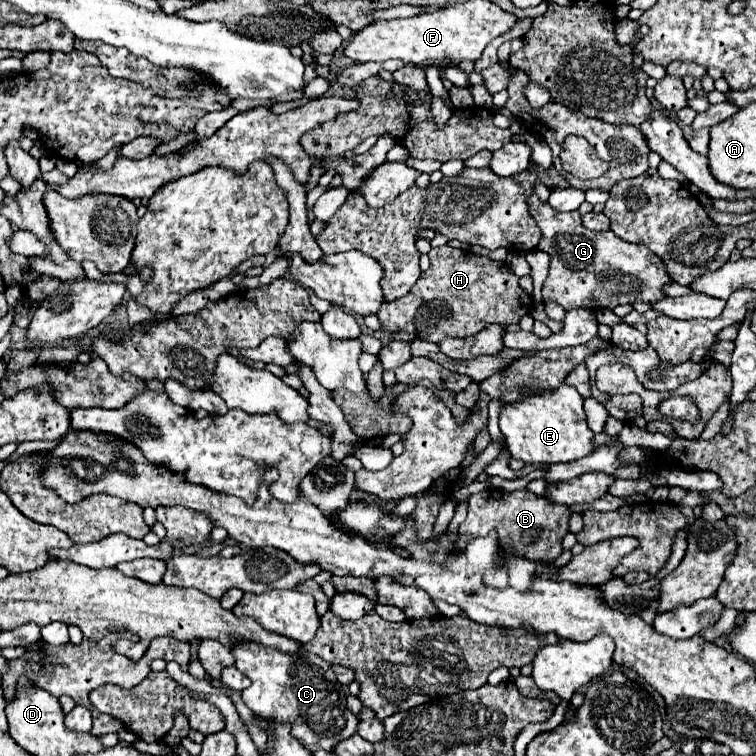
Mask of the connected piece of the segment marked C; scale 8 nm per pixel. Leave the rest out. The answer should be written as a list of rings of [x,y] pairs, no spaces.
[[[255,642],[235,646],[233,656],[235,668],[253,680],[251,686],[241,692],[243,702],[259,714],[259,718],[275,718],[275,722],[291,724],[293,738],[297,738],[307,750],[315,752],[321,748],[331,754],[341,740],[347,740],[357,732],[359,718],[347,710],[343,686],[337,682],[331,666],[319,656],[309,650],[285,654]]]

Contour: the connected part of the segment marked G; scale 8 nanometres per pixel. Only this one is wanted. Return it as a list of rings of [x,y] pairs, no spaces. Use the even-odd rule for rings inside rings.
[[[531,194],[529,208],[541,228],[539,250],[551,256],[549,276],[543,288],[543,302],[561,304],[567,312],[573,308],[585,308],[599,312],[603,308],[613,310],[621,304],[635,302],[659,302],[665,298],[663,288],[673,284],[665,272],[663,260],[651,254],[647,246],[631,244],[621,240],[615,232],[595,232],[581,224],[581,214],[575,210],[573,216],[557,214],[549,204],[543,204],[537,194]]]

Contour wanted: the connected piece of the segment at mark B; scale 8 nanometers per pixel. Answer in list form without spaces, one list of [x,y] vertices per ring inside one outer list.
[[[517,490],[513,494],[503,494],[495,496],[489,492],[489,496],[471,494],[469,496],[469,506],[467,506],[467,518],[459,526],[459,546],[463,548],[469,538],[481,536],[483,532],[489,530],[499,530],[499,536],[503,542],[513,546],[519,554],[531,560],[539,562],[553,562],[563,554],[563,538],[569,532],[569,518],[571,510],[565,504],[555,504],[547,498],[535,496],[529,490]]]

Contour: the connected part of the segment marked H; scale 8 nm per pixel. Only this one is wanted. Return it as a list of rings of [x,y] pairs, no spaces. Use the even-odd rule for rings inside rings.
[[[449,244],[431,248],[429,252],[431,266],[429,270],[421,272],[419,280],[411,288],[411,292],[399,300],[385,302],[383,308],[379,308],[377,316],[381,322],[381,330],[389,334],[407,332],[417,334],[417,338],[429,340],[439,344],[443,338],[467,338],[481,332],[487,324],[519,324],[519,320],[529,314],[531,310],[531,296],[519,286],[519,276],[505,264],[491,260],[487,256],[477,256],[473,252],[463,252],[457,248],[451,248]]]

